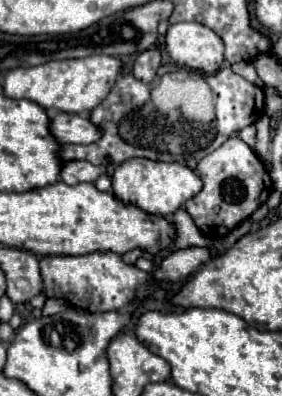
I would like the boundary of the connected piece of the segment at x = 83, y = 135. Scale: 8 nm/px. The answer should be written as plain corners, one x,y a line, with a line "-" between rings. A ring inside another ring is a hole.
52,112
58,114
50,122
50,130
60,144
92,144
100,140
102,128
96,128
86,116
80,114
66,114
66,112

